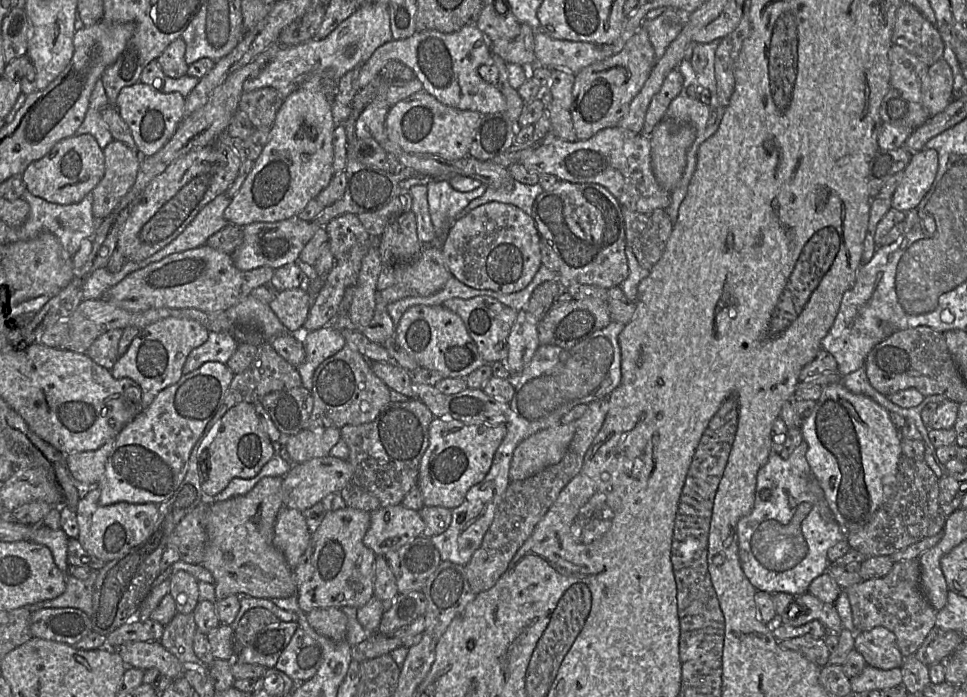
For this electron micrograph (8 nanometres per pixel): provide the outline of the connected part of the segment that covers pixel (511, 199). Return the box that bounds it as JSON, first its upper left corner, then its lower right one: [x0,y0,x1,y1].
[459,181,544,216]

